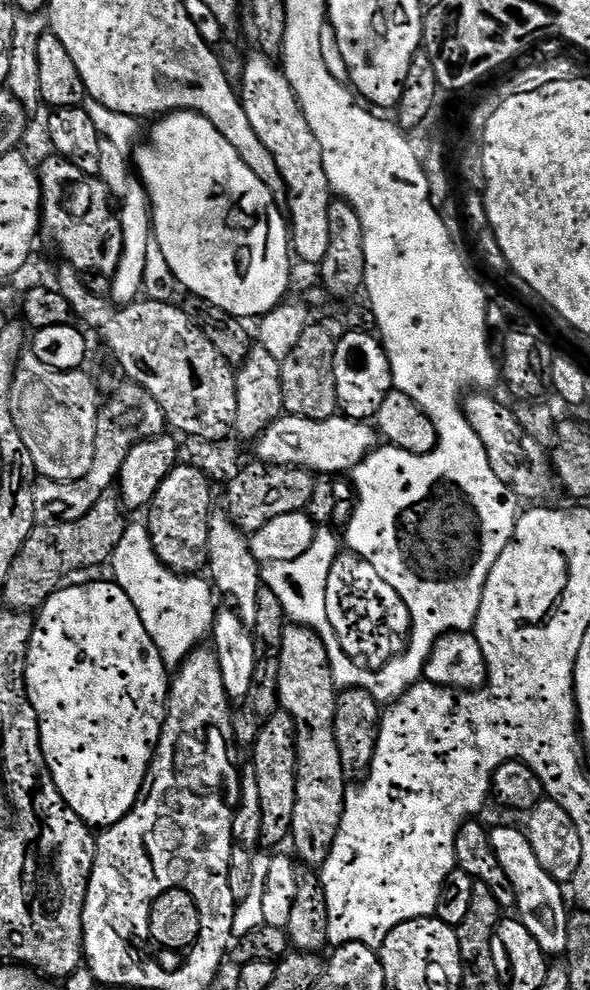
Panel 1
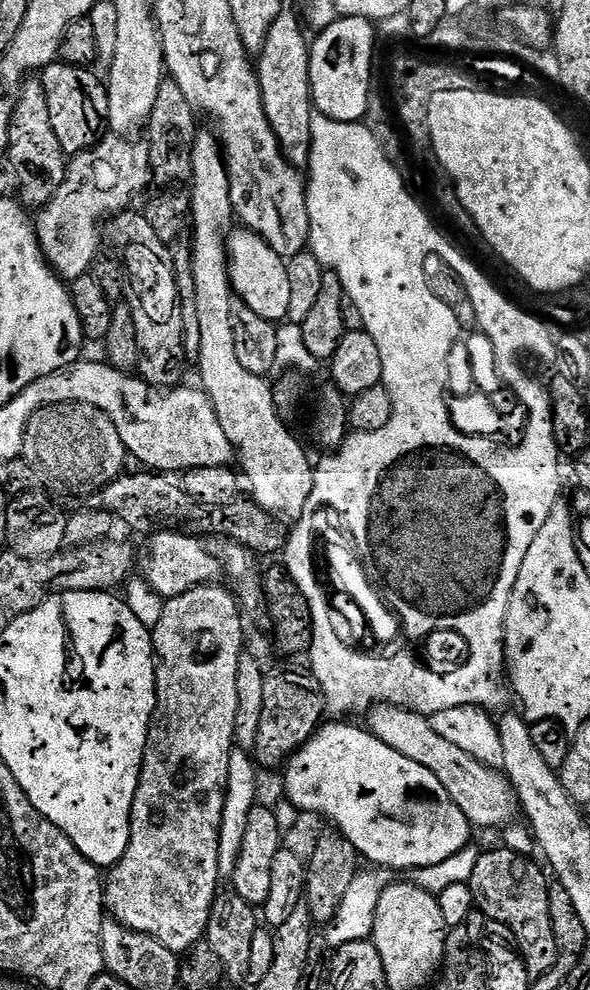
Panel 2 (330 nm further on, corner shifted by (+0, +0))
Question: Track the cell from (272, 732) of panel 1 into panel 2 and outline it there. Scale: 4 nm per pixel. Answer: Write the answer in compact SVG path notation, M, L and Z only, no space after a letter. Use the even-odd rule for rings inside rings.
M269 667L264 677L262 695L262 723L258 725L254 759L260 768L280 770L313 736L316 729L321 727L326 716L323 690L311 671L299 672L296 668Z

